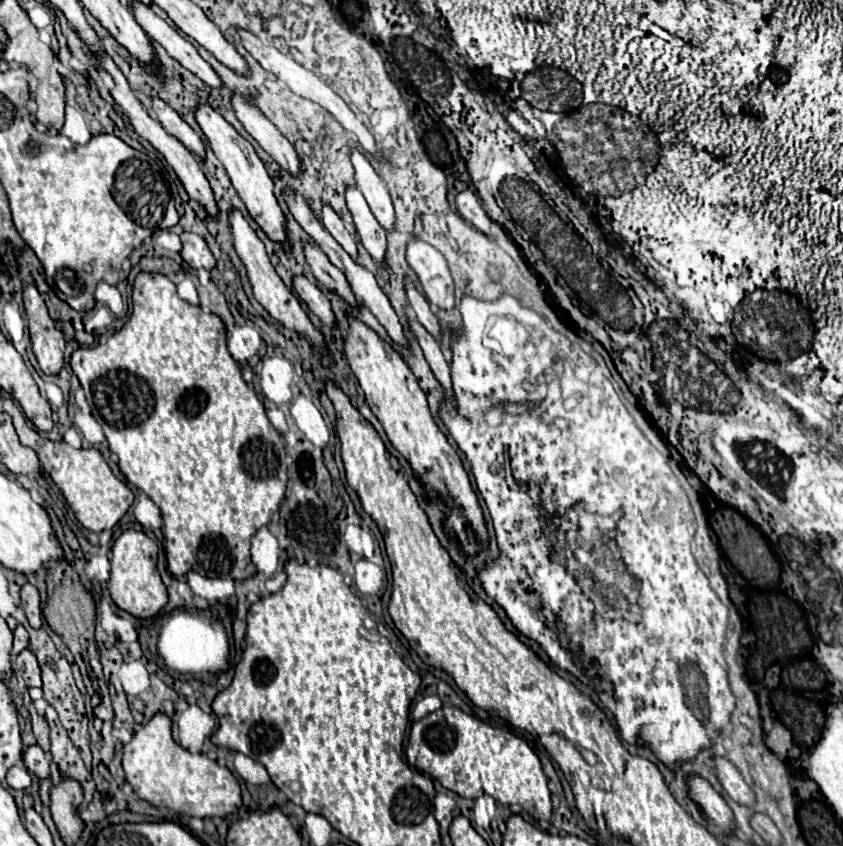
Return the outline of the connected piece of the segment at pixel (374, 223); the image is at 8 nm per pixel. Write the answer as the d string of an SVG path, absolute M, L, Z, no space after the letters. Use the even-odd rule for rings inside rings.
M350 186L346 190L346 202L348 202L348 210L352 212L362 246L368 250L368 254L372 256L372 260L376 264L386 266L386 250L388 250L386 232L384 232L384 228L380 228L378 220L370 212L362 192L358 188Z

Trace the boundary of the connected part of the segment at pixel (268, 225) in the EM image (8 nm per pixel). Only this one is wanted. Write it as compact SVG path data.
M200 106L196 112L196 120L202 128L202 132L206 134L210 148L214 150L216 158L222 162L222 166L226 168L232 186L236 188L238 196L242 198L242 202L246 204L250 216L254 218L254 222L266 232L266 236L282 246L288 246L288 230L286 230L286 216L274 196L274 182L268 176L264 162L258 158L258 154L254 152L252 144L248 140L244 140L234 126L230 126L218 112L214 112L210 106Z

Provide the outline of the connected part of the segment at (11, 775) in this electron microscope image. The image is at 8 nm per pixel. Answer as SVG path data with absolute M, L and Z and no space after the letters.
M16 764L8 770L8 776L6 776L8 784L14 788L14 790L26 790L30 786L30 774L28 770L22 766L22 764Z

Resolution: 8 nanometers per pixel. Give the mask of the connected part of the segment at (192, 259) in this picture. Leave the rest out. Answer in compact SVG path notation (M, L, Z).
M184 232L180 238L182 238L180 254L188 266L192 266L194 270L198 270L198 268L212 270L216 266L216 260L202 236L192 234L192 232Z

